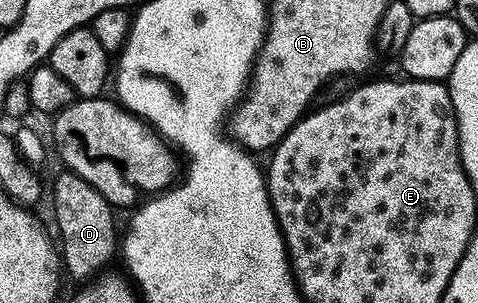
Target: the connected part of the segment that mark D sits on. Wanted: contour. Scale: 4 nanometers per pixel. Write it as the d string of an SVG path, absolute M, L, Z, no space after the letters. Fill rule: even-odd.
M60 171L57 175L56 182L50 185L50 197L51 193L52 205L56 208L56 229L61 237L58 249L62 254L63 268L67 276L69 273L74 280L80 281L76 283L91 282L109 268L112 256L118 253L118 229L116 233L113 206L97 189L90 187L86 179L67 171Z

